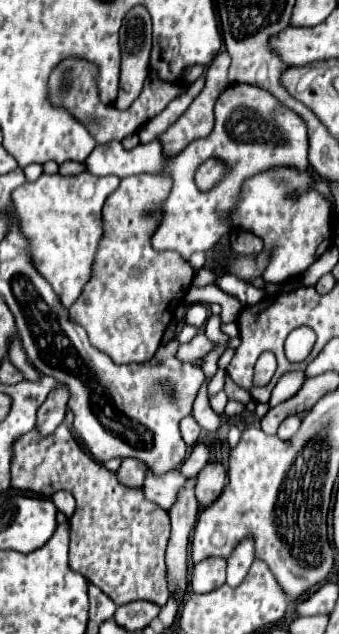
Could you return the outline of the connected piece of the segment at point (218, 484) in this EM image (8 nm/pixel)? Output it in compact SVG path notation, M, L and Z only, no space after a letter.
M207 463L197 479L197 487L195 487L195 495L201 507L209 507L215 499L219 499L219 495L223 493L227 481L227 471L221 463Z

